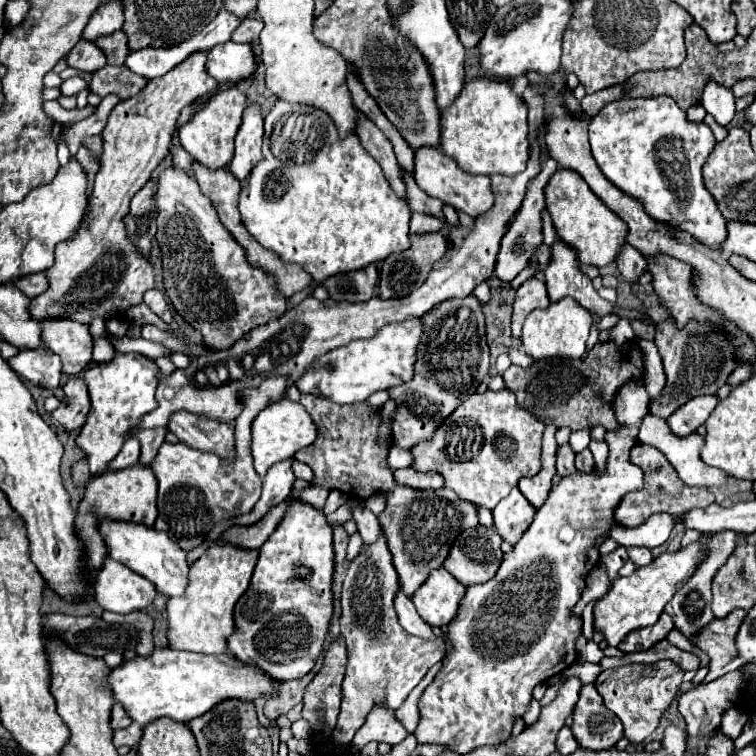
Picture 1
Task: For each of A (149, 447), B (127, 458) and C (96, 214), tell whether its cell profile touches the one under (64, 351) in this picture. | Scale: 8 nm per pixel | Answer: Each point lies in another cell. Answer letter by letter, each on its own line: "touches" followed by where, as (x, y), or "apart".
A: apart
B: apart
C: touches (65, 317)

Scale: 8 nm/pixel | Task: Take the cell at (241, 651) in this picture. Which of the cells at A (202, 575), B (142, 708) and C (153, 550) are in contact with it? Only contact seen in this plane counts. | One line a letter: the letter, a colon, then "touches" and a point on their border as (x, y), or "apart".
A: touches (237, 600)
B: touches (253, 666)
C: apart

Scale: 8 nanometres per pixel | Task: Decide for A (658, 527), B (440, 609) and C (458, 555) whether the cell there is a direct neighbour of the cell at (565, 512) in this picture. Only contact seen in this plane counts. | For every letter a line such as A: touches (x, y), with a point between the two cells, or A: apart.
A: touches (609, 529)
B: touches (457, 610)
C: touches (492, 577)

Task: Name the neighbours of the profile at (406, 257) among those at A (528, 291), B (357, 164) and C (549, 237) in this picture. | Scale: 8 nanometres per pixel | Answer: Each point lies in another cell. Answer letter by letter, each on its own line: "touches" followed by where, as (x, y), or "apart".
A: apart
B: touches (397, 252)
C: apart

